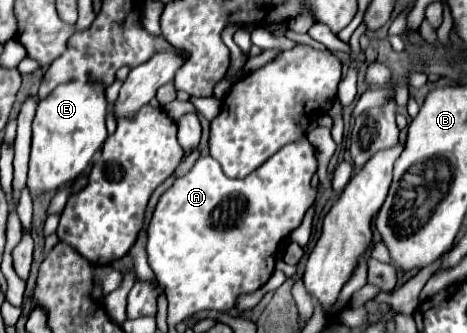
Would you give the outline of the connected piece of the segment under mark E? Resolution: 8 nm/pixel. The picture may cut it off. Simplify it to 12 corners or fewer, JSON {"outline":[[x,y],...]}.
{"outline":[[62,84],[32,122],[28,190],[58,190],[108,136],[104,88]]}

